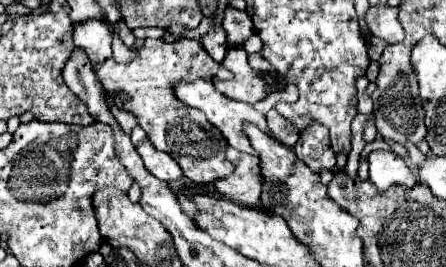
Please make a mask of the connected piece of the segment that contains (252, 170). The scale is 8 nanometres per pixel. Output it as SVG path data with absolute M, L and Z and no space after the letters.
M228 147L226 153L228 161L232 161L236 169L230 177L214 183L216 191L234 203L260 207L260 187L264 181L260 179L260 159L248 153L240 153L232 147Z

